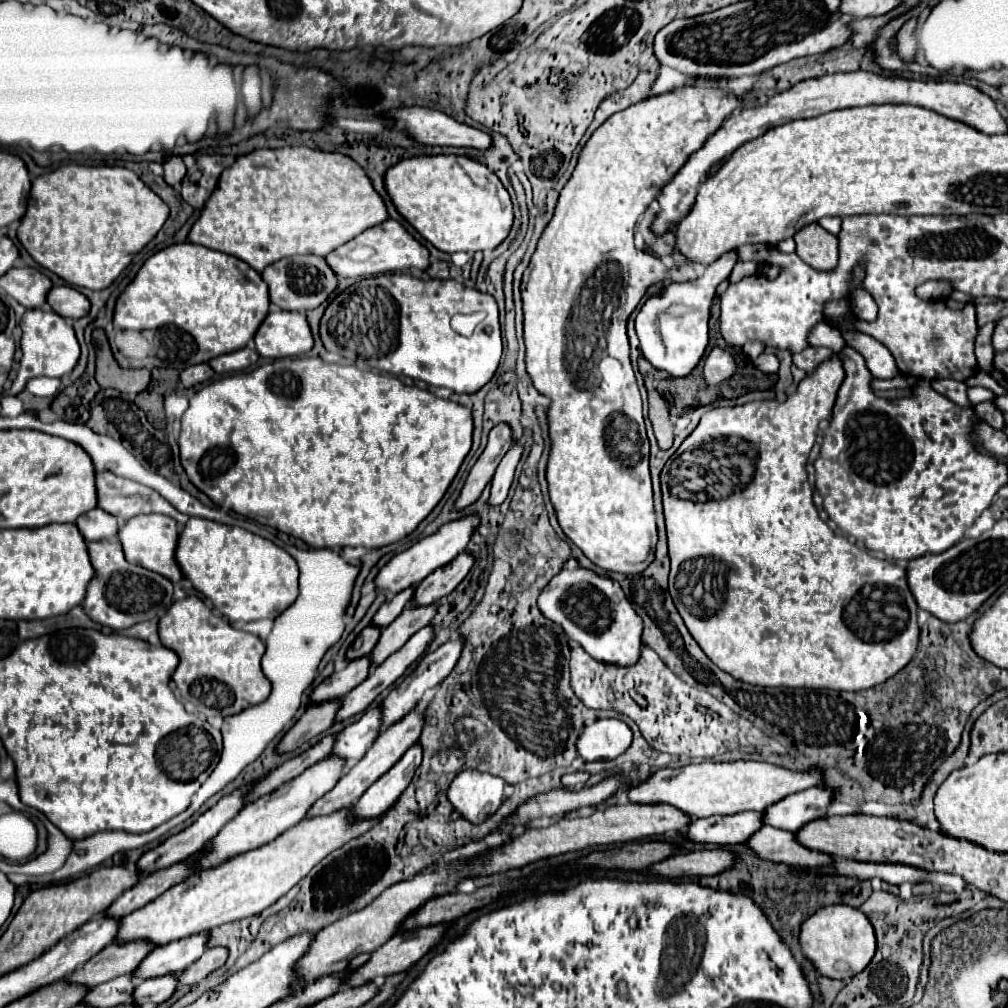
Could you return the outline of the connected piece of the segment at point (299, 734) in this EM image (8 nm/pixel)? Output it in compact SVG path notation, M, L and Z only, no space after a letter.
M327 701L319 707L307 707L301 719L279 741L277 753L291 753L299 749L303 743L307 743L311 737L327 731L333 725L337 709L339 709L337 701Z

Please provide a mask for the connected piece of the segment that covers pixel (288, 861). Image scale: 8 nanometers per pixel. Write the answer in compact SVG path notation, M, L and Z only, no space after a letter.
M349 809L337 811L329 817L301 821L269 845L237 855L211 871L191 875L181 885L165 891L161 897L157 897L157 901L145 905L145 909L125 917L119 923L115 941L129 943L145 939L155 947L161 947L189 935L211 931L219 925L257 915L295 887L325 855L345 845L345 841L367 833L375 823L377 819L357 823L349 821Z

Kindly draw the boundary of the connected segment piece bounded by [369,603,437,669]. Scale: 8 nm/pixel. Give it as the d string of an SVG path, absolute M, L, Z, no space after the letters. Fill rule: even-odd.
M411 603L403 609L403 613L381 631L381 637L375 645L375 649L369 653L369 661L371 661L371 669L375 669L377 665L381 665L381 661L385 661L389 655L393 655L395 651L399 651L413 633L417 633L419 629L423 629L429 623L429 617L433 617L433 613L437 611L437 605L429 605L429 607L413 607Z

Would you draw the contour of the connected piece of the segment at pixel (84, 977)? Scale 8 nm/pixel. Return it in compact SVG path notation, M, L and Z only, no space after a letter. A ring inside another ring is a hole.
M109 943L103 951L99 951L93 959L89 959L83 967L79 967L75 973L71 973L67 977L67 981L93 989L119 975L131 973L149 951L151 951L149 945Z

